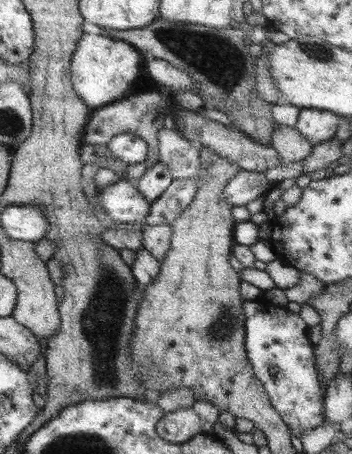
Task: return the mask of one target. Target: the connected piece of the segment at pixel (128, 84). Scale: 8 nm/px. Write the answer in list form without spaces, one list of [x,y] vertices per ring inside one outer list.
[[[84,31],[72,55],[70,76],[78,98],[90,109],[114,104],[136,87],[140,73],[140,52],[118,39]]]

